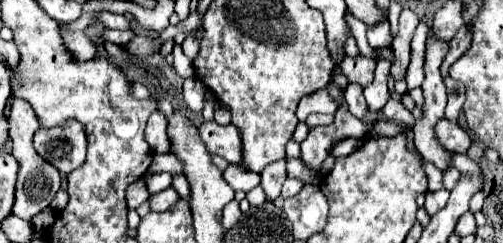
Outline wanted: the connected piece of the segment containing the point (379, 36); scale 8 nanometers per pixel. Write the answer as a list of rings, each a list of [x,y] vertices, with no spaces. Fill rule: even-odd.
[[[385,17],[385,21],[377,21],[375,27],[367,29],[367,41],[371,47],[391,47],[393,37],[391,37],[391,25]]]

